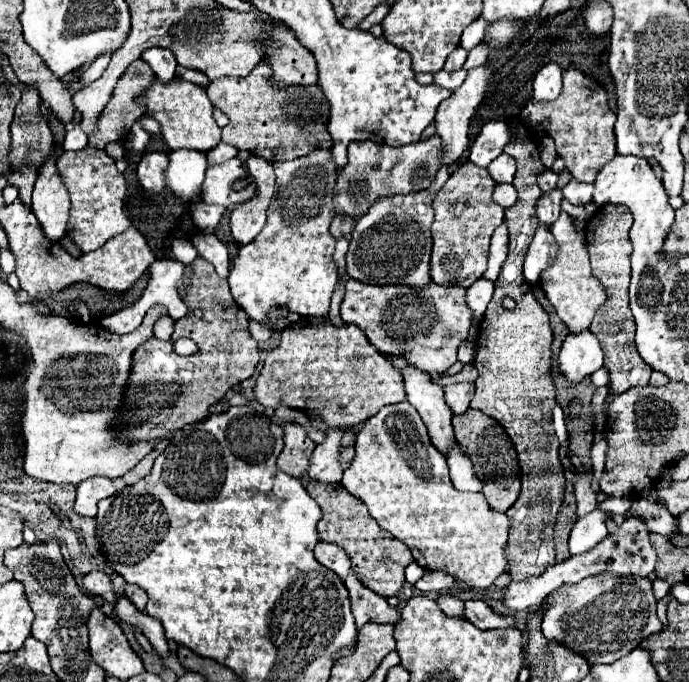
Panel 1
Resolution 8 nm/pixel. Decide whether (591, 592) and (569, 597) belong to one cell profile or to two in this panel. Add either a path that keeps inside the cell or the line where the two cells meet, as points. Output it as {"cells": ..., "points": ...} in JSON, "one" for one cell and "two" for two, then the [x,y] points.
{"cells":"one","points":[[580,598]]}

